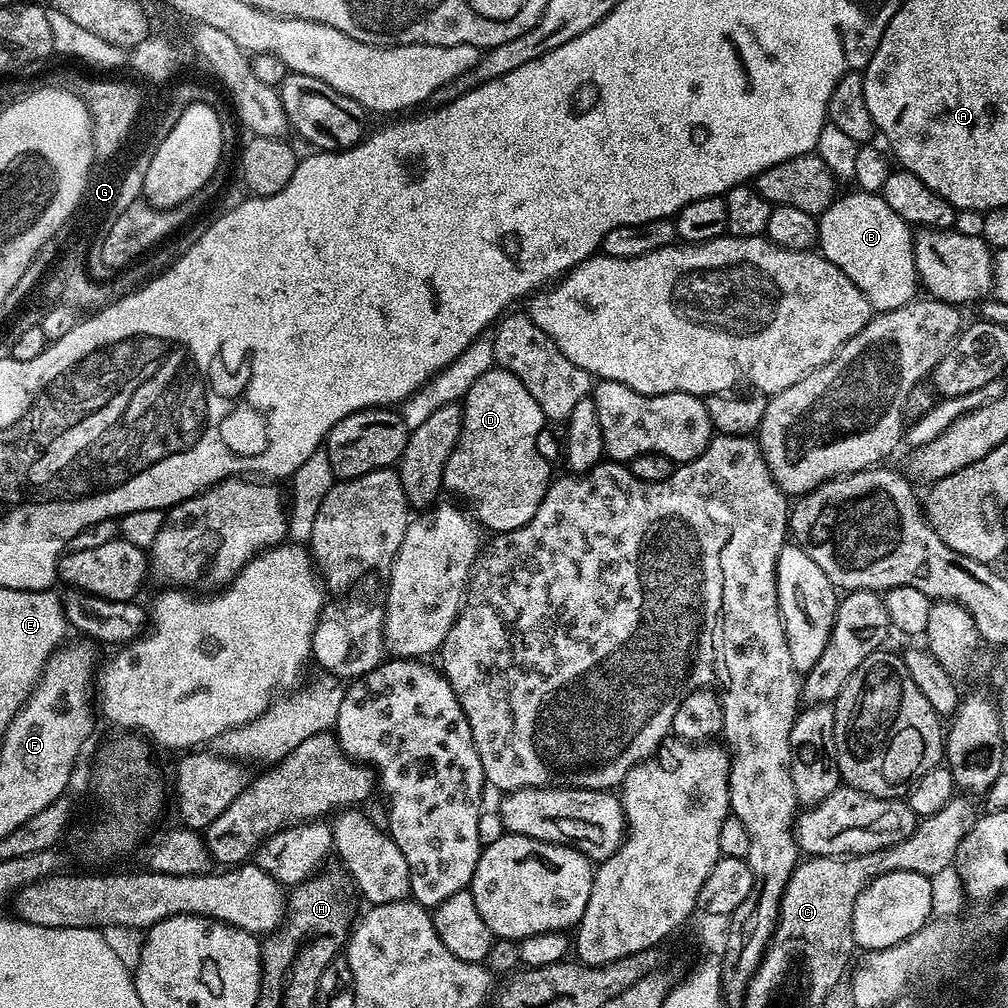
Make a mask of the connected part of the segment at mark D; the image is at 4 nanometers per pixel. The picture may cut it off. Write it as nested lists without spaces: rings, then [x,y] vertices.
[[[493,366],[486,374],[482,374],[482,378],[478,378],[478,382],[474,382],[474,386],[470,386],[463,398],[462,407],[462,431],[444,467],[444,488],[461,496],[472,507],[471,515],[485,529],[488,527],[489,533],[518,530],[526,526],[526,522],[534,518],[538,506],[542,506],[542,498],[554,476],[548,469],[551,468],[550,461],[538,454],[538,434],[546,427],[546,417],[538,402],[534,402],[530,390],[526,390],[526,386],[522,386],[514,374],[499,366]]]

